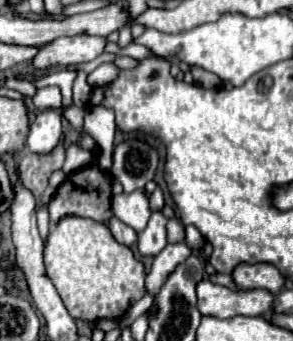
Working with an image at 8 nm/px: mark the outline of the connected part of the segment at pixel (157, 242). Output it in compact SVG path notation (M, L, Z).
M155 210L149 218L149 224L143 232L139 232L139 252L143 256L157 256L169 242L167 242L167 218L161 210Z

